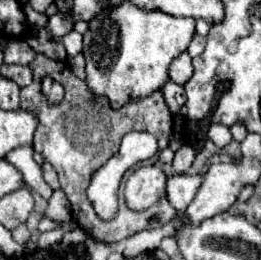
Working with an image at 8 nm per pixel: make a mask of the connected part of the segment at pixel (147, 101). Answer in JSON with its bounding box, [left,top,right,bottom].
[21,54,177,244]

